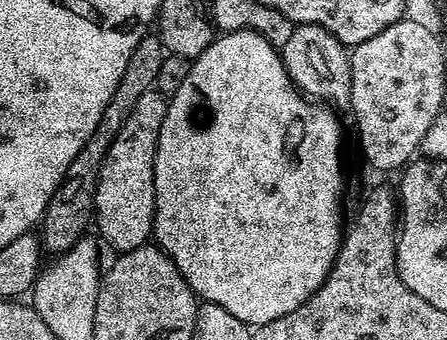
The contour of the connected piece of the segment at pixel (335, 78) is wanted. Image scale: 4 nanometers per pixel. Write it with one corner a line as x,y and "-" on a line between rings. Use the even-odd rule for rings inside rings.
302,23
294,26
287,45
279,48
281,60
291,77
294,87
306,96
324,101
334,108
349,107
351,97
351,51
333,34
319,25

